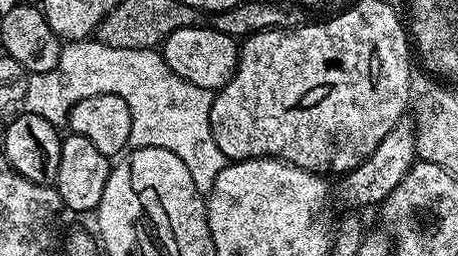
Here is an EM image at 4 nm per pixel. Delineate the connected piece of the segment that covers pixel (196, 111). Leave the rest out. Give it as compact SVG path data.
M96 38L70 40L62 43L56 66L30 75L23 108L61 126L68 121L73 104L91 98L91 94L119 94L131 114L130 145L171 150L187 166L197 189L202 194L209 193L227 163L211 134L209 115L214 93L210 89L179 78L167 66L164 55L152 48L127 50L107 46Z

